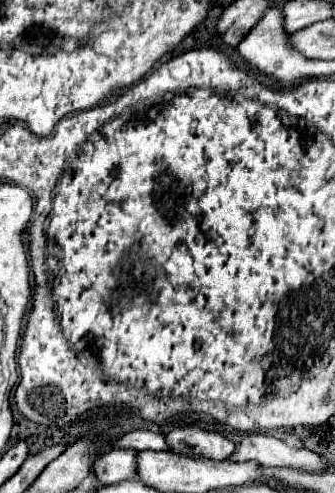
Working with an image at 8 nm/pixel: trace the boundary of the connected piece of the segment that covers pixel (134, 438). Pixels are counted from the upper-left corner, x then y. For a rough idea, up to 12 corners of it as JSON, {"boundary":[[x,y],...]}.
{"boundary":[[149,430],[123,434],[117,448],[167,451],[163,434]]}

